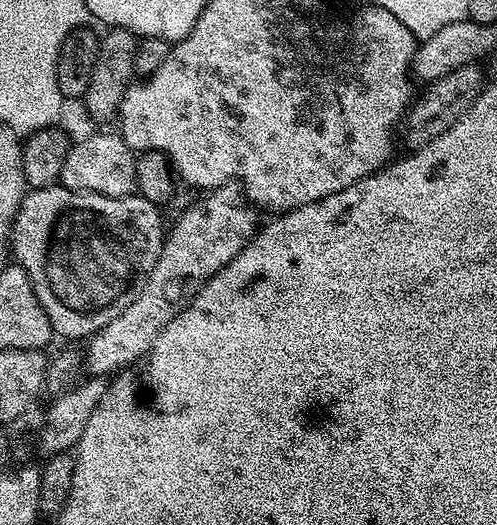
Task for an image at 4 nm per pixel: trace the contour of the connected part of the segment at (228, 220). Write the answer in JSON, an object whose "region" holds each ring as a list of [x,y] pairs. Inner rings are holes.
{"region":[[[233,181],[215,186],[199,203],[192,204],[175,221],[174,228],[165,232],[160,257],[156,265],[152,265],[150,278],[136,301],[132,301],[120,317],[112,317],[102,331],[90,336],[85,344],[85,370],[87,367],[90,370],[87,372],[94,377],[113,377],[123,369],[133,368],[147,355],[162,330],[182,312],[200,284],[207,283],[247,247],[259,230],[257,217],[255,208],[244,198],[241,186]]]}

